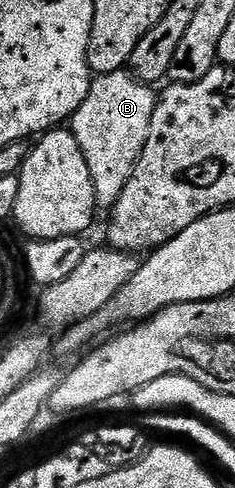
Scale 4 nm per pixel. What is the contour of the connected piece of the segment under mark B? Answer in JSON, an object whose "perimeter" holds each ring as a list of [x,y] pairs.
{"perimeter":[[[127,70],[98,75],[92,80],[86,101],[71,117],[70,130],[82,149],[82,157],[86,157],[90,181],[94,181],[97,208],[115,207],[122,189],[126,189],[126,181],[134,173],[138,157],[142,157],[158,98],[157,92],[152,91],[155,90],[149,84],[141,83]]]}

